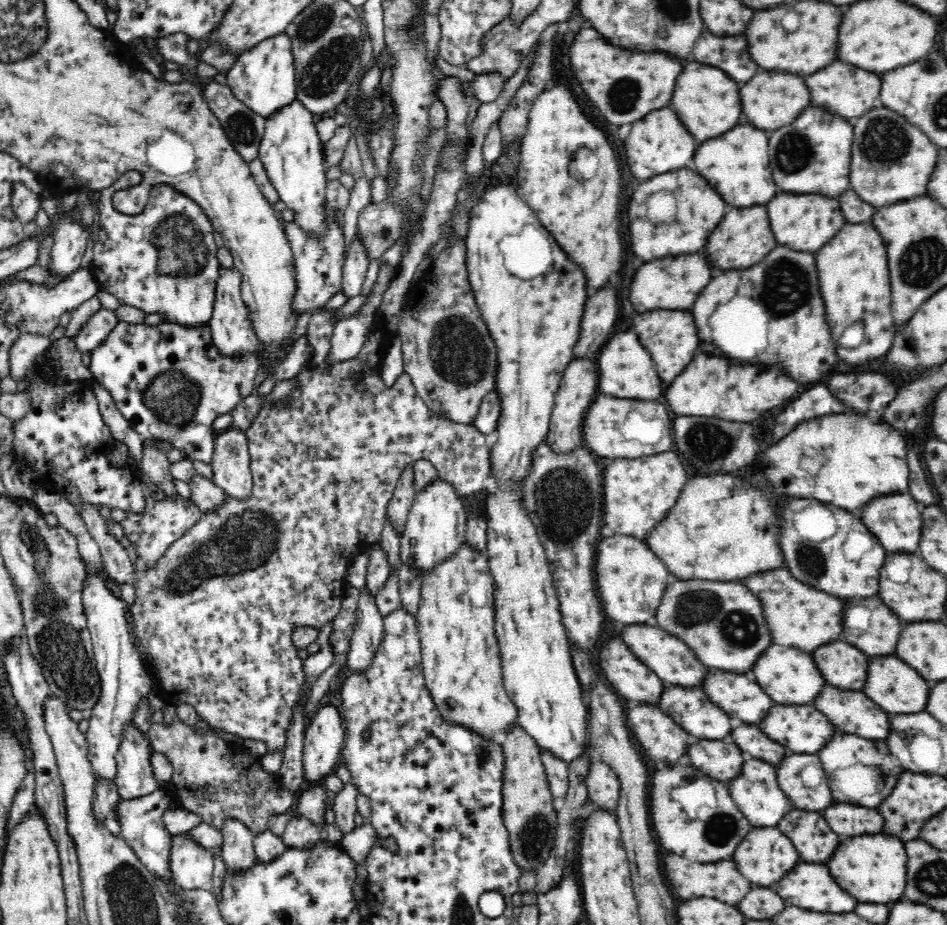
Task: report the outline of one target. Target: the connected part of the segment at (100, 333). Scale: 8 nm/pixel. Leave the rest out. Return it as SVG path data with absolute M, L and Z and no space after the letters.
M105 309L94 312L86 320L85 326L82 326L78 330L78 334L73 337L74 346L82 353L91 353L103 343L103 340L106 340L116 324L118 324L118 318L114 316L114 312Z

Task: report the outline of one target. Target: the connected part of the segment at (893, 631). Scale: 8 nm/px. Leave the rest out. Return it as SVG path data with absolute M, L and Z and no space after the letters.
M874 596L868 600L868 610L872 612L872 622L868 626L868 638L846 638L846 642L862 648L866 654L892 654L896 652L898 638L902 632L900 618L884 606L884 602Z

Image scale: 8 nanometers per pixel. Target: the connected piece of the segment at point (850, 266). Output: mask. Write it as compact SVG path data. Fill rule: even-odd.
M871 221L846 224L830 244L815 252L818 265L818 283L825 298L826 316L834 340L852 324L863 324L862 342L855 347L840 345L840 358L859 366L885 356L894 340L891 315L891 282L888 268L888 251L882 233Z

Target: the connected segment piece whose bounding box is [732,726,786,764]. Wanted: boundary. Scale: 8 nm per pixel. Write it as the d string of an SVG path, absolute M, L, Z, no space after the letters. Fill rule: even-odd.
M742 726L732 732L732 740L750 756L762 758L770 764L780 764L782 756L786 758L786 748L774 740L770 740L760 728L756 726Z

